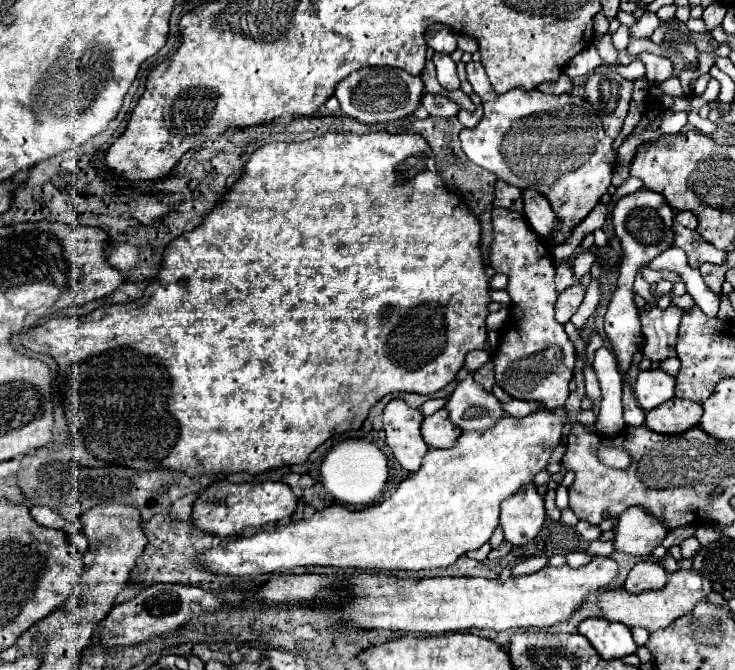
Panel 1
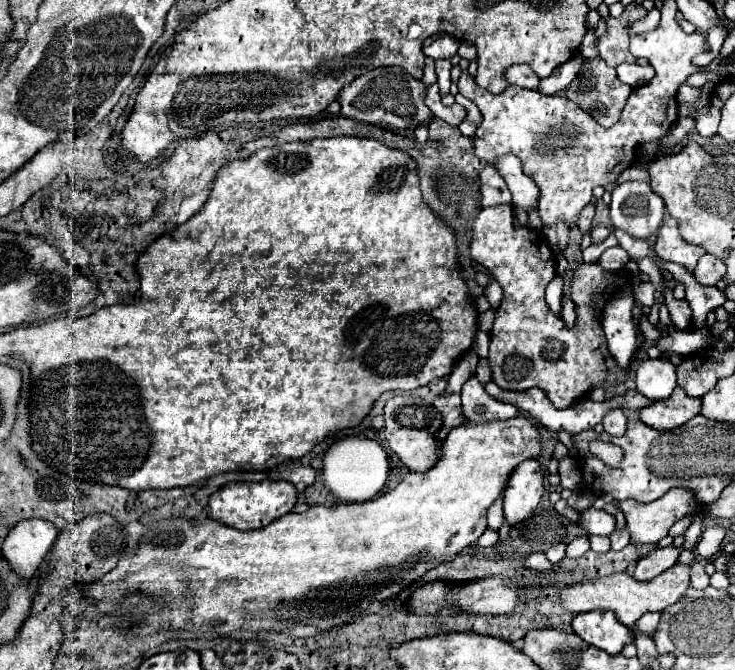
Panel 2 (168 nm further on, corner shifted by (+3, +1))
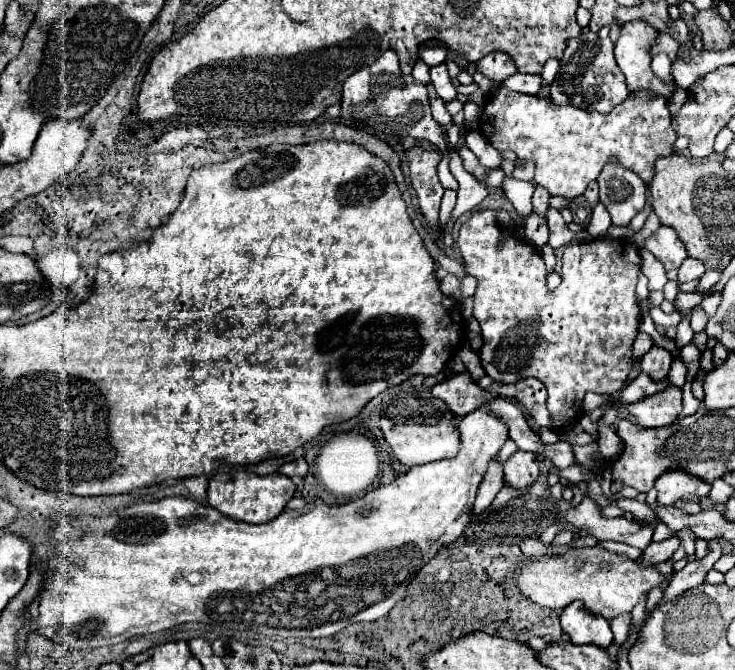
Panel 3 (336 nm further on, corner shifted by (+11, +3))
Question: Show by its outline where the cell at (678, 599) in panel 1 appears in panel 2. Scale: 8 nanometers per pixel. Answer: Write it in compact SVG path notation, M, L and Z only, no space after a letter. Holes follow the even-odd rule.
M675 563L671 569L661 573L657 579L649 583L635 581L627 573L613 573L609 577L597 577L597 579L583 579L581 583L567 587L561 591L561 599L565 609L571 613L587 613L587 611L613 611L617 619L625 625L631 627L635 621L649 613L649 611L663 611L669 605L675 605L685 591L689 589L689 579L691 579L691 567L683 563Z

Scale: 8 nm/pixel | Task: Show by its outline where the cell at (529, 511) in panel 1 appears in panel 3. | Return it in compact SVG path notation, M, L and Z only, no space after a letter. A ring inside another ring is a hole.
M515 451L505 461L505 485L513 489L523 489L533 485L539 475L539 461L537 455L527 451Z

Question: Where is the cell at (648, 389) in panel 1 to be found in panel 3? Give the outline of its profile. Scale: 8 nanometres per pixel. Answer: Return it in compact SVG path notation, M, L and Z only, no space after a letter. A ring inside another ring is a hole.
M653 345L641 359L641 371L647 373L651 379L661 381L667 377L671 363L673 363L673 355L667 349Z

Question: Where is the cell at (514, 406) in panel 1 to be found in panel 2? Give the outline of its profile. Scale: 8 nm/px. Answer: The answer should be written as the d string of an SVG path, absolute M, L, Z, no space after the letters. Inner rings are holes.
M493 381L491 383L487 383L485 385L485 391L493 397L493 399L497 399L497 401L501 401L501 403L511 403L511 405L515 405L521 413L529 413L529 415L533 415L543 427L547 427L547 429L551 429L551 431L567 431L567 433L581 433L581 431L585 431L585 429L593 429L597 423L601 423L601 419L603 419L603 415L609 411L609 409L615 409L615 407L621 407L621 409L641 409L641 407L645 407L645 405L649 405L649 399L641 399L641 395L637 395L637 391L627 391L625 395L619 395L619 397L615 397L615 399L611 399L611 401L603 401L603 403L597 403L597 401L593 401L593 399L587 399L587 401L577 401L575 403L575 407L567 407L567 409L555 409L553 407L553 403L549 403L549 399L547 399L547 395L541 391L541 389L529 389L529 391L521 391L521 393L515 393L515 391L505 391L505 389L501 389L501 387L497 387Z

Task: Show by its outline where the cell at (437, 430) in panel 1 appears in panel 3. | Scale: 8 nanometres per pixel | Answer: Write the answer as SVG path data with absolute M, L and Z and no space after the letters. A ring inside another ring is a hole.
M467 371L463 373L455 373L451 377L447 377L445 381L437 383L431 393L437 397L437 399L443 399L449 409L463 417L467 413L471 413L473 409L477 407L483 407L485 401L493 401L495 399L495 393L487 393L483 391Z

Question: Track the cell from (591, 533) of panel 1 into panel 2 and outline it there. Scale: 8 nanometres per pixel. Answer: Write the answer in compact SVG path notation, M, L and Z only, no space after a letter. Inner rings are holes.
M589 507L587 511L579 513L579 527L589 535L611 535L615 531L615 517L601 509Z

